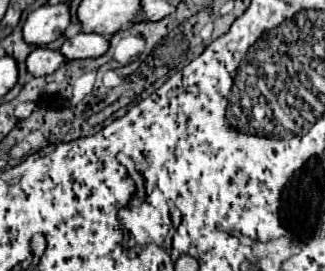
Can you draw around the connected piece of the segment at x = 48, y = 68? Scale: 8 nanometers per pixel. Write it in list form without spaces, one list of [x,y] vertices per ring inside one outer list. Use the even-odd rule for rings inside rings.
[[[35,48],[27,58],[27,70],[33,76],[45,76],[45,74],[53,74],[63,62],[65,56],[59,50]]]

